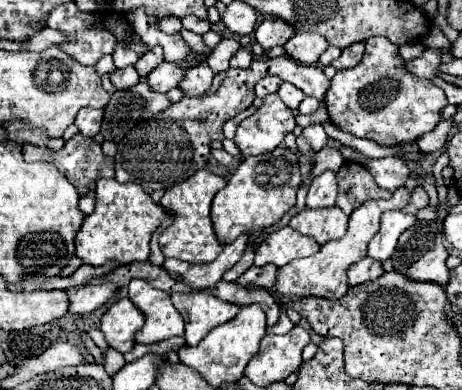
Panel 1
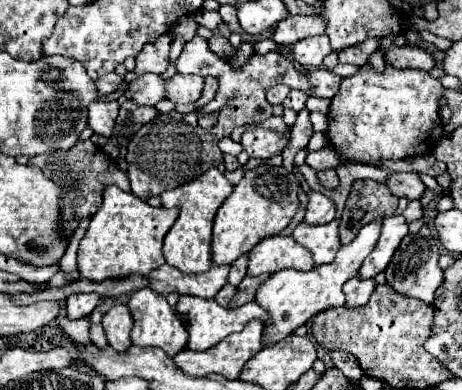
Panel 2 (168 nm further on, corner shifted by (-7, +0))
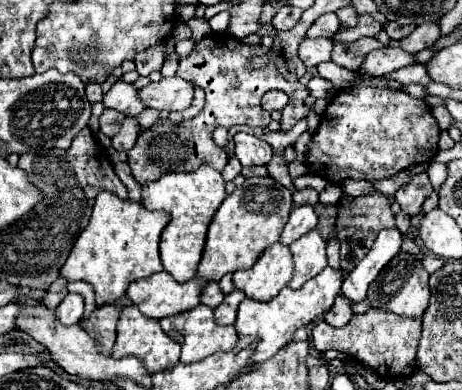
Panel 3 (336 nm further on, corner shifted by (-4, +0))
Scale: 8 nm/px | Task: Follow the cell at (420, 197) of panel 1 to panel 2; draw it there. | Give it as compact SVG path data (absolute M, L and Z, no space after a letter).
M411 201L411 203L407 205L407 209L405 209L401 215L405 217L407 223L411 223L411 221L415 221L415 219L421 219L421 217L423 217L421 203L419 203L419 201Z

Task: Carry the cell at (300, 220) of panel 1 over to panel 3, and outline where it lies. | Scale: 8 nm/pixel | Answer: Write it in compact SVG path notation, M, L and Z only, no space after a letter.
M316 229L296 239L290 245L290 251L294 255L294 267L296 267L294 277L288 283L288 287L292 289L302 287L304 281L312 279L326 267L326 241L322 239L322 235L318 235Z

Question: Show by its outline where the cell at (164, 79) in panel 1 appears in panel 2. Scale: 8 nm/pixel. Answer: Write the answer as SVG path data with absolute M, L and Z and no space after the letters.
M141 75L131 81L125 97L137 105L157 105L163 99L163 75Z

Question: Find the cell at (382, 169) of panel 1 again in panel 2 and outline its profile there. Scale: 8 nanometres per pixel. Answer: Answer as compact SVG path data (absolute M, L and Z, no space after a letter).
M393 173L387 179L387 187L391 189L391 193L395 197L399 197L399 199L405 197L409 201L421 199L425 193L425 185L417 173Z

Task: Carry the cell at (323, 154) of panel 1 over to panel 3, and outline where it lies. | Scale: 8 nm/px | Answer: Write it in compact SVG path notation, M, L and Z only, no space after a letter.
M306 187L302 191L296 191L294 193L294 205L316 205L318 203L318 191L312 189L312 187Z

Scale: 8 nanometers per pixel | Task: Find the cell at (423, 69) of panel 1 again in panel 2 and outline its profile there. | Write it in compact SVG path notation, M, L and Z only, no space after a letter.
M393 45L383 53L383 59L395 69L423 69L423 71L433 69L433 57L425 49L413 45L405 47Z

